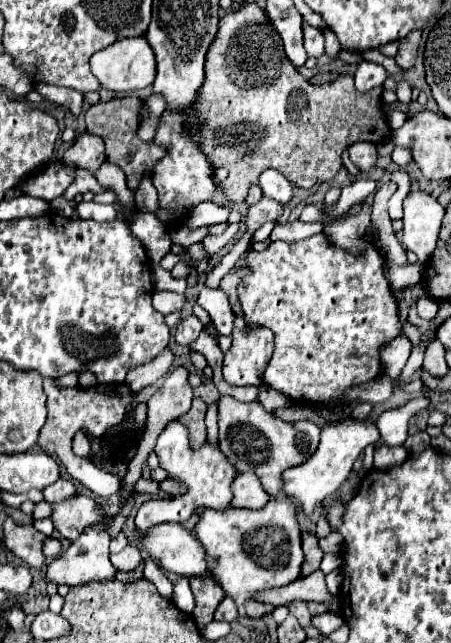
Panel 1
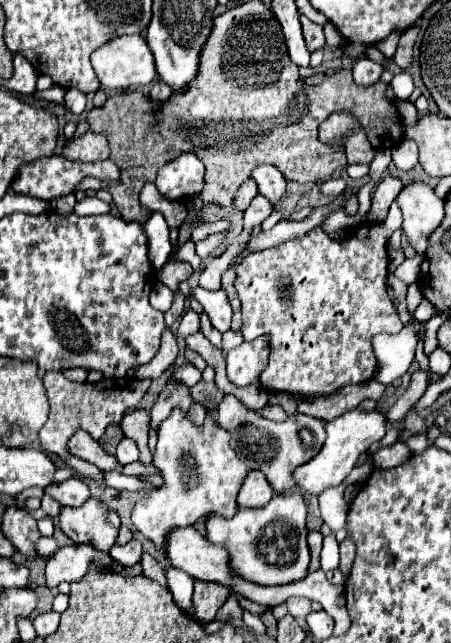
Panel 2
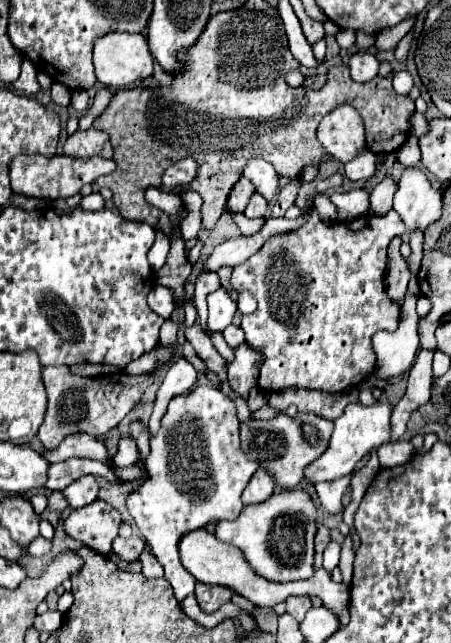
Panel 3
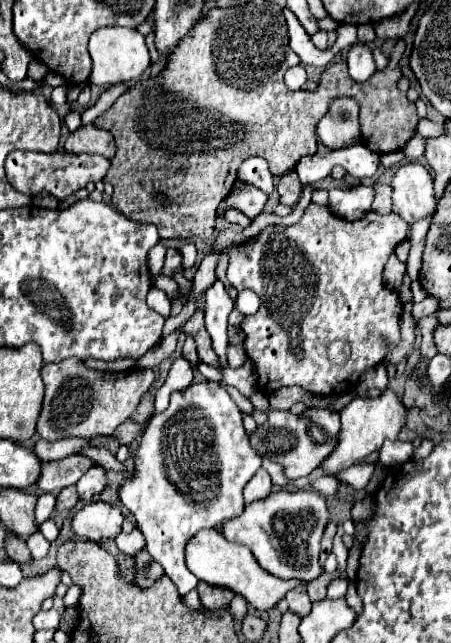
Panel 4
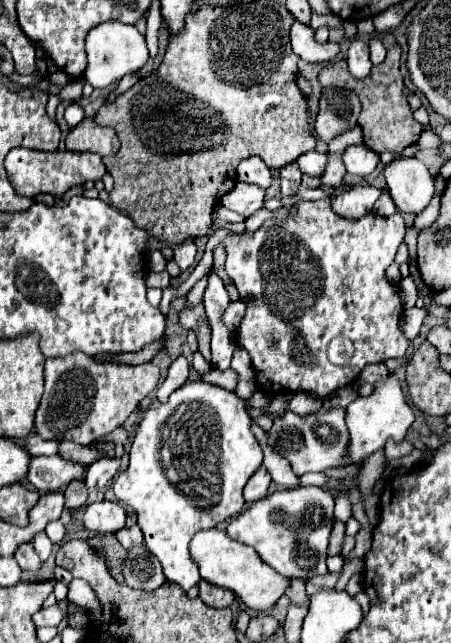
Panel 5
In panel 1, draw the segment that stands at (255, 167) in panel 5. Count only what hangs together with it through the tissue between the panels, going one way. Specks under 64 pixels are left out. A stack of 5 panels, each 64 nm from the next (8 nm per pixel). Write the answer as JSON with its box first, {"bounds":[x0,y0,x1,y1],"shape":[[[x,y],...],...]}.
{"bounds":[258,168,292,204],"shape":[[[268,168],[266,172],[260,174],[258,182],[260,182],[262,194],[266,198],[272,198],[272,200],[276,200],[280,204],[288,204],[290,202],[290,198],[292,198],[292,184],[278,170]]]}

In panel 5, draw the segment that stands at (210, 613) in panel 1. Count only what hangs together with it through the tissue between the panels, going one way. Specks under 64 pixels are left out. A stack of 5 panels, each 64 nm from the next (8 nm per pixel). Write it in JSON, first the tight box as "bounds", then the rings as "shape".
{"bounds":[198,580,236,608],"shape":[[[200,580],[198,588],[200,588],[200,600],[202,600],[206,606],[210,606],[210,608],[226,608],[226,606],[230,606],[230,604],[234,602],[234,598],[236,598],[234,592],[224,590],[224,588],[220,588],[220,586],[214,586],[214,584],[208,584],[208,582],[204,582],[204,580]]]}

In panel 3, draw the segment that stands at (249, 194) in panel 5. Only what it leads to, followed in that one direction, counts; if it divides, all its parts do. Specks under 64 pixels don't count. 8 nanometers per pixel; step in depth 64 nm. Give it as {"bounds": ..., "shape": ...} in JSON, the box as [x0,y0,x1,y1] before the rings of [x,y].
{"bounds":[244,192,266,218],"shape":[[[254,192],[250,196],[250,200],[248,200],[248,206],[246,206],[244,214],[248,218],[262,218],[266,214],[266,200],[264,200],[264,196],[260,196],[258,192]]]}

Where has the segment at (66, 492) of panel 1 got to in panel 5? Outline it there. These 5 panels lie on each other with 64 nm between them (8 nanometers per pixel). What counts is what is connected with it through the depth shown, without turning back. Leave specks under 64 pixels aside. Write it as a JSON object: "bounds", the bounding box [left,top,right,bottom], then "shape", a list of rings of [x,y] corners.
{"bounds":[86,456,122,492],"shape":[[[118,456],[114,458],[102,458],[100,462],[94,462],[90,468],[88,468],[88,476],[86,476],[86,486],[90,492],[96,492],[96,490],[102,490],[114,476],[116,472],[120,470],[120,464],[122,460]]]}

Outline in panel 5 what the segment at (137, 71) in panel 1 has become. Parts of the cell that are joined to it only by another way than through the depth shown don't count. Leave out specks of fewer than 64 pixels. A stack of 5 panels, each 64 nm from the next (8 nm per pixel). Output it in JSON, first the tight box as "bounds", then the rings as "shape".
{"bounds":[84,20,148,88],"shape":[[[108,20],[92,28],[86,36],[86,54],[88,54],[88,66],[84,70],[84,76],[94,88],[112,86],[126,74],[140,70],[148,60],[148,48],[144,36],[136,30],[136,26],[124,24],[120,20]]]}

